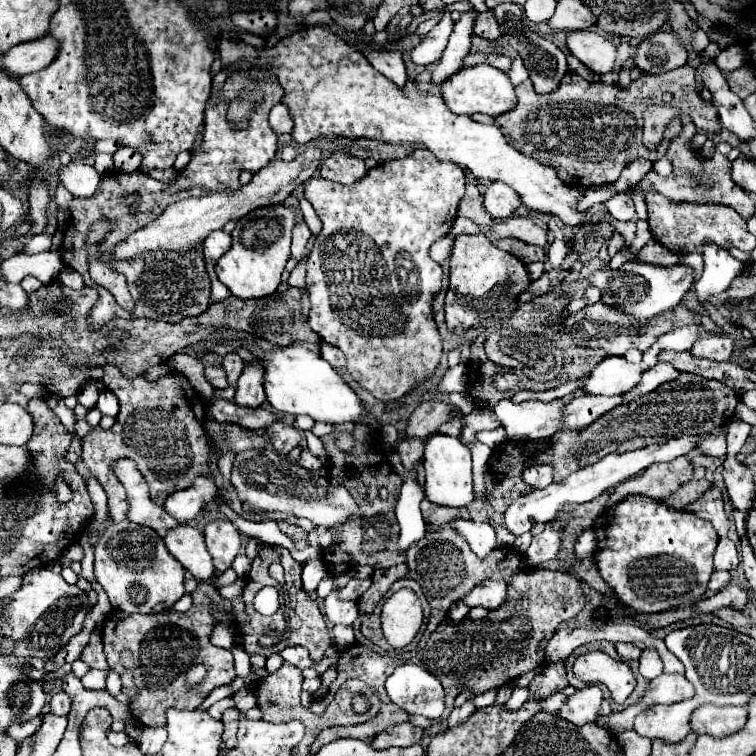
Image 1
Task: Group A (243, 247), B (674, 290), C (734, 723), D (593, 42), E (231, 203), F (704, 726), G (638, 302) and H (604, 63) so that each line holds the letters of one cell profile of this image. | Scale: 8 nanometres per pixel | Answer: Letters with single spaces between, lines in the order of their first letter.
A
B G
C F
D H
E

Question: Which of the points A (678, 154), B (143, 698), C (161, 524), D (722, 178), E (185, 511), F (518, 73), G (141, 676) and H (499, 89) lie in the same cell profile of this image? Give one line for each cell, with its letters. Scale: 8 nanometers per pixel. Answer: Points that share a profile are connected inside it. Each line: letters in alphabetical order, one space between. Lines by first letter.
A D
B G
C
E
F
H

